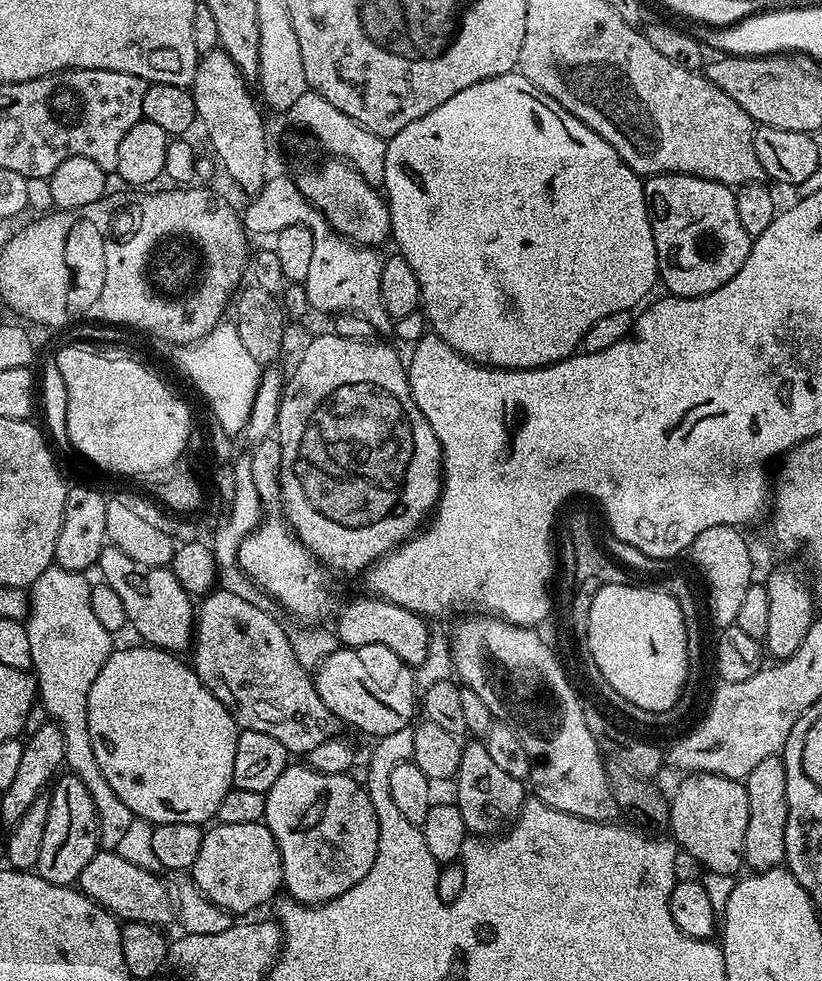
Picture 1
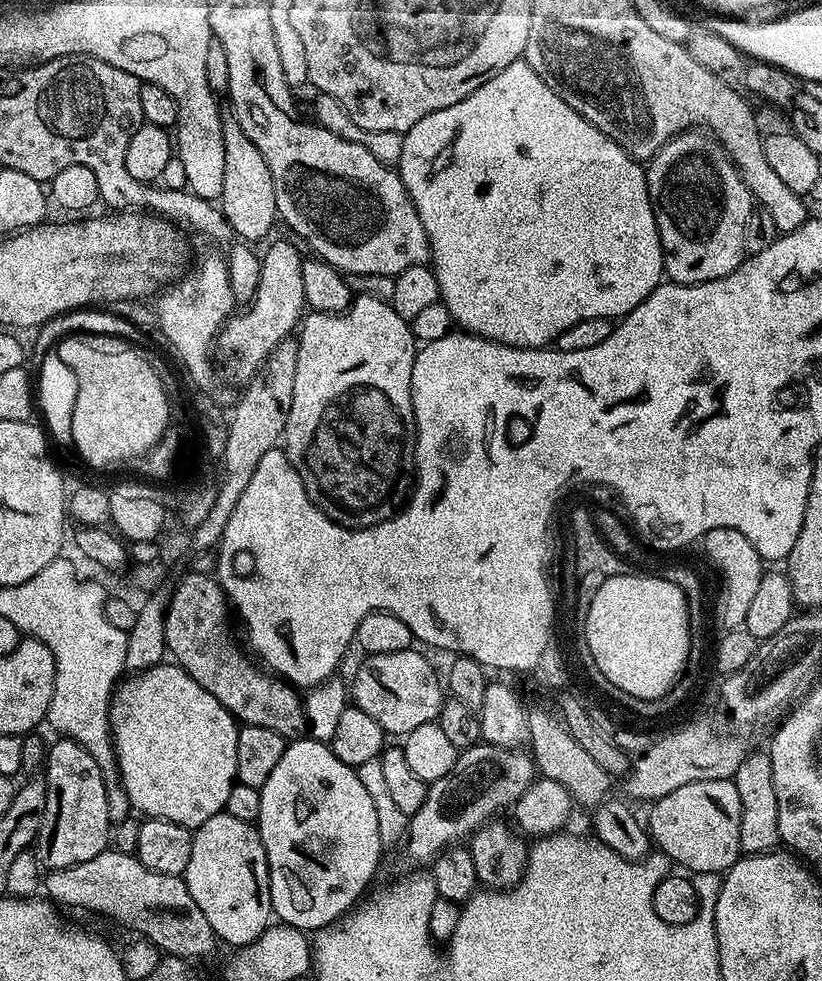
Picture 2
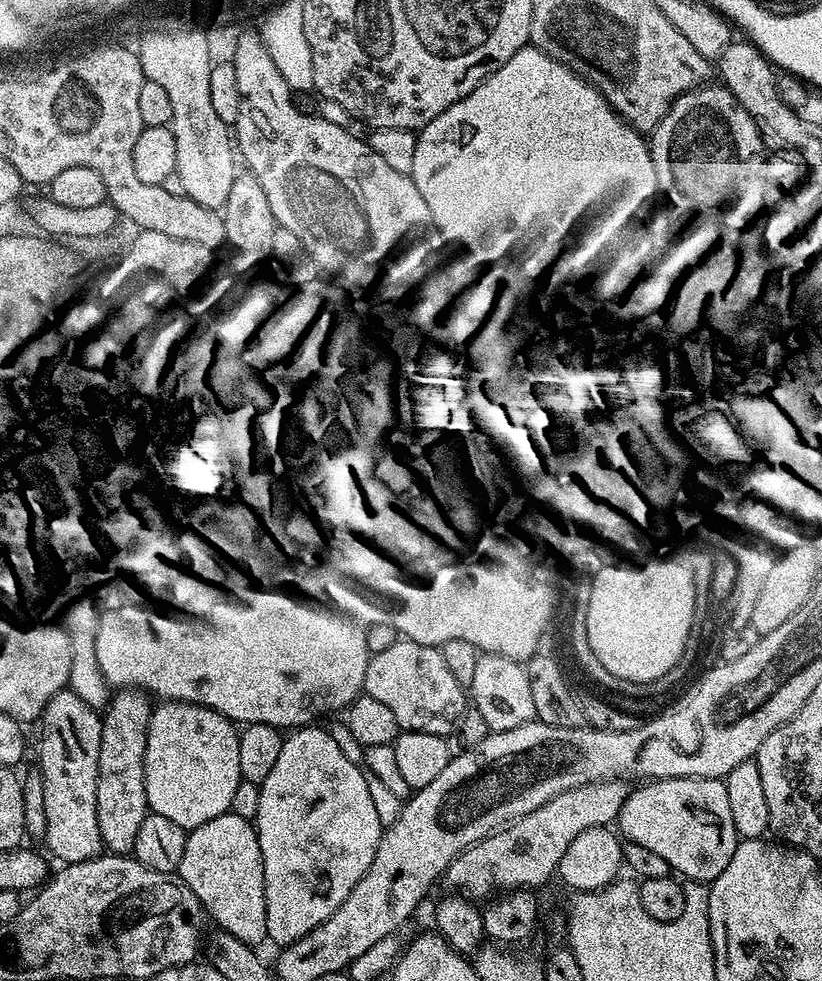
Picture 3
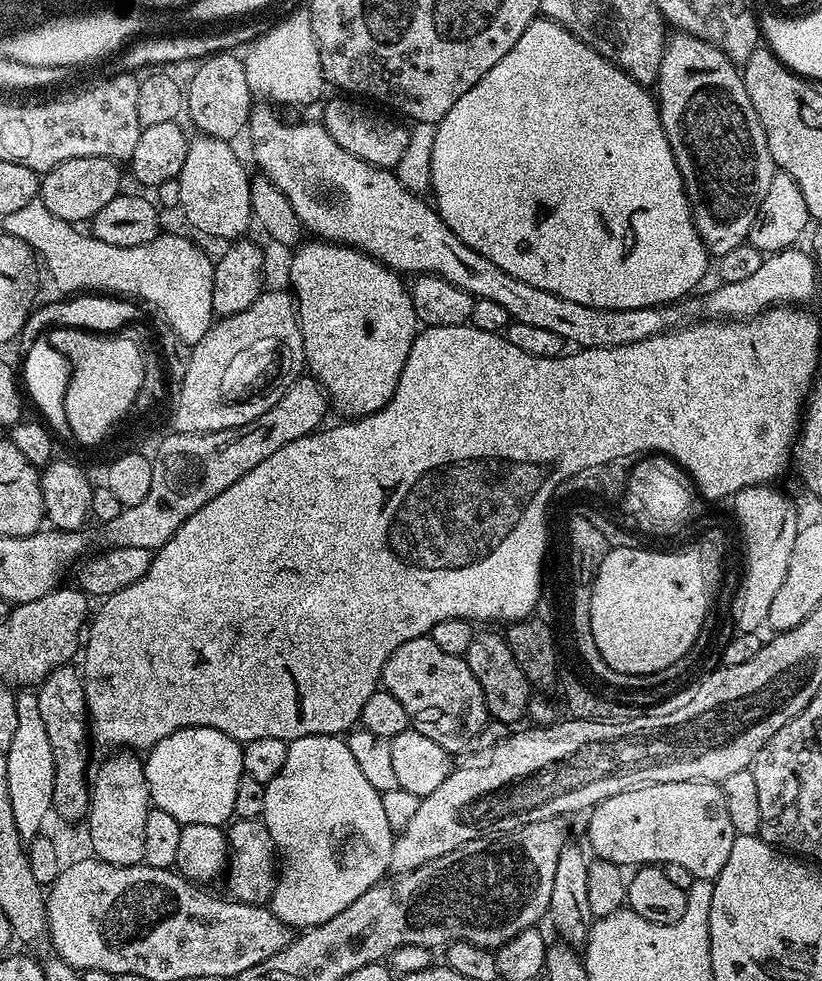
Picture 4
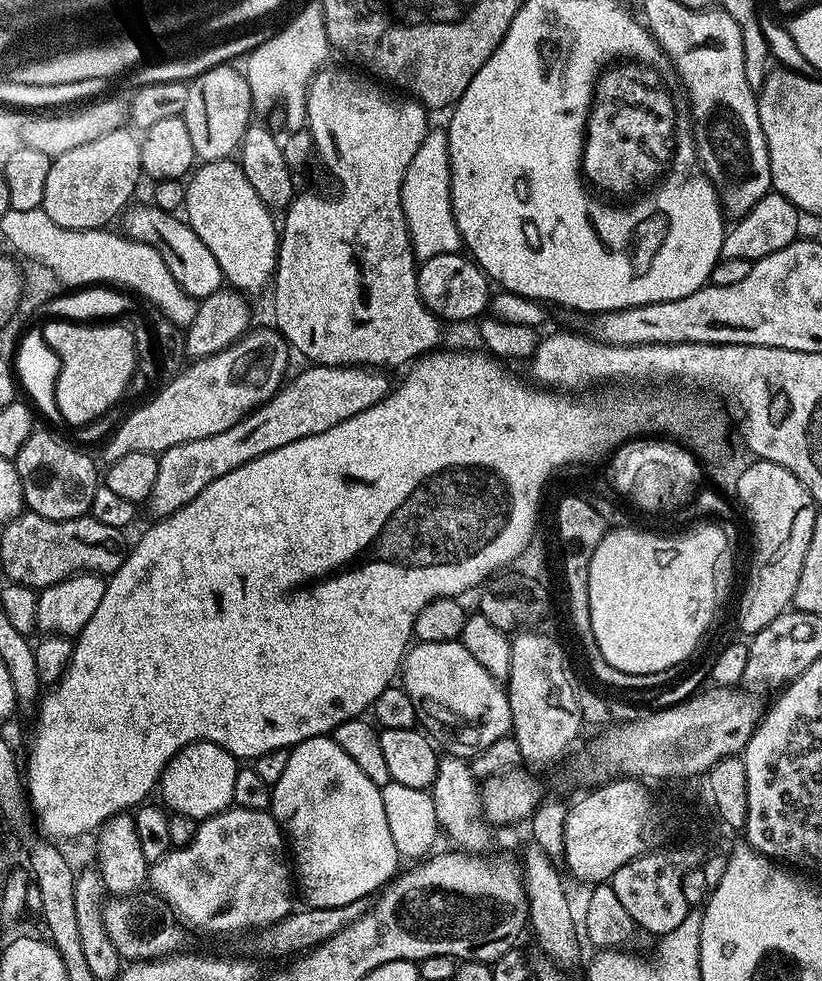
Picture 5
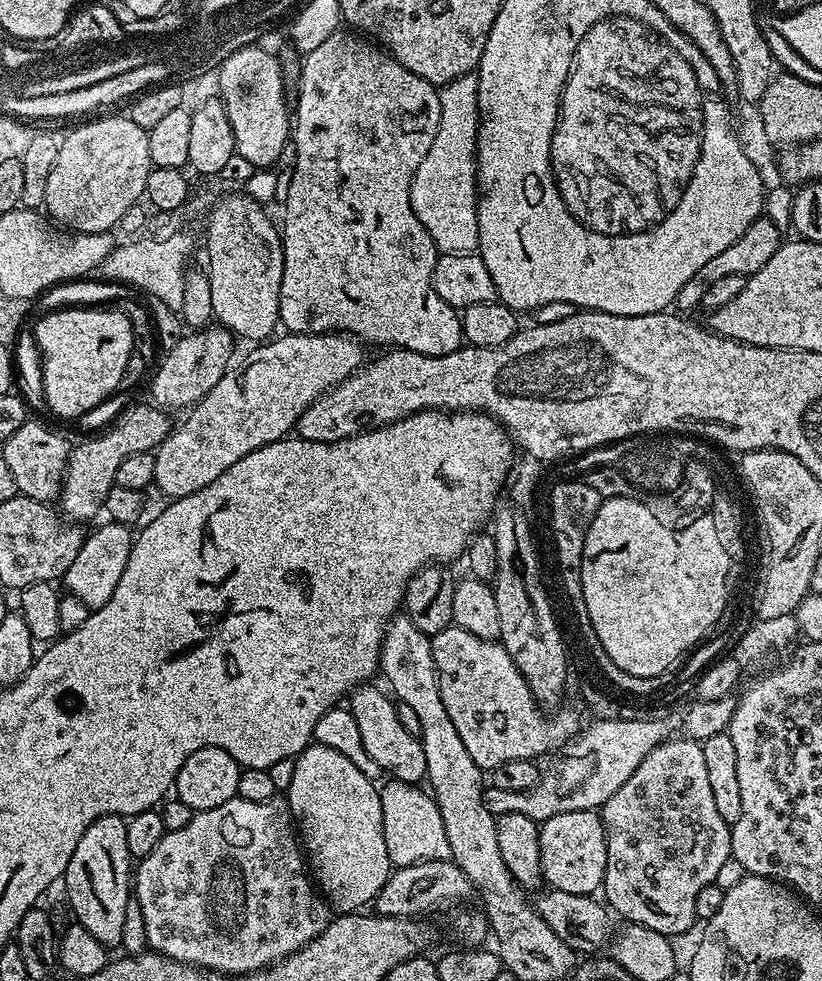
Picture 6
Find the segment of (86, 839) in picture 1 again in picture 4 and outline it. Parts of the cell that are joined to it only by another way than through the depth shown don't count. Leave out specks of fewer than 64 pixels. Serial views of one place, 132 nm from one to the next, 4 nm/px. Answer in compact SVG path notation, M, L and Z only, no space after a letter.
M71 663L58 666L40 683L36 692L39 713L46 726L53 752L54 784L52 807L68 820L80 822L88 814L90 795L90 768L88 772L88 740L90 744L90 724L88 703L84 693L81 673L72 669Z

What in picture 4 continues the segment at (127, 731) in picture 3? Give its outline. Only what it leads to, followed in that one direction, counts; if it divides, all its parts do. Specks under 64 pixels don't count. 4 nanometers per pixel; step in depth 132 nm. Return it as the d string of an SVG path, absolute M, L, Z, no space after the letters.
M116 750L111 753L113 756L108 756L100 764L100 769L95 769L94 775L90 780L90 795L88 798L88 814L86 817L86 825L90 830L90 837L93 843L92 855L97 860L102 862L110 862L114 866L134 866L135 864L141 863L144 858L144 828L146 827L146 814L152 804L152 799L148 793L148 783L146 782L146 774L144 773L144 760L141 759L135 751L132 750Z

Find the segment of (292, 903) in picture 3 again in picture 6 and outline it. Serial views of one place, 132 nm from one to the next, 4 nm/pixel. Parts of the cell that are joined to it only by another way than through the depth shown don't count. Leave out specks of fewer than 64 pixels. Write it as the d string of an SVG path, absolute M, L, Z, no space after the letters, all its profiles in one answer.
M309 743L295 761L286 799L315 887L337 913L359 913L375 901L394 868L386 854L377 785L330 746Z

